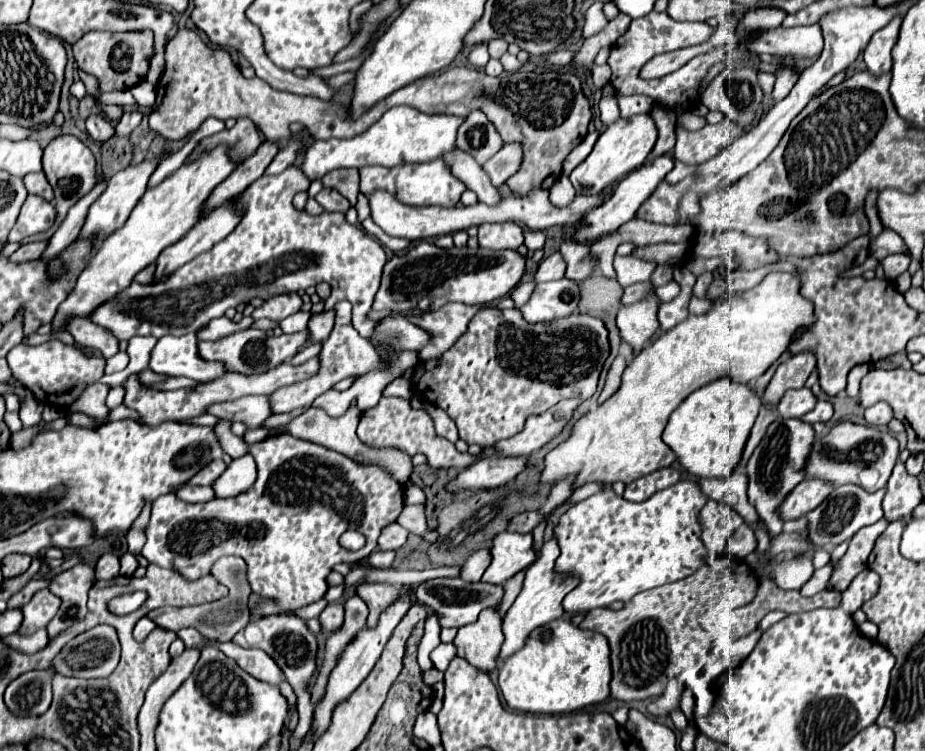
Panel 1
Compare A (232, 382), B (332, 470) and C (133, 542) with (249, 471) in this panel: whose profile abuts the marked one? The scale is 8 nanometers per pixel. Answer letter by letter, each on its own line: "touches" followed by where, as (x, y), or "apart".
A: apart
B: touches (251, 484)
C: apart

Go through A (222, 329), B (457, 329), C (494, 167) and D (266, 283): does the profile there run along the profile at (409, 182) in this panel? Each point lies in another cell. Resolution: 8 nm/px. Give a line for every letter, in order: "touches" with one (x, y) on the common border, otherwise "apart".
A: apart
B: apart
C: apart
D: apart

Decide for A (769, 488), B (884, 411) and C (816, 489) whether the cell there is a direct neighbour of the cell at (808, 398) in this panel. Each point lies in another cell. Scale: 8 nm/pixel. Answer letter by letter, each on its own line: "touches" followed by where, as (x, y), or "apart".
A: touches (789, 418)
B: apart
C: apart

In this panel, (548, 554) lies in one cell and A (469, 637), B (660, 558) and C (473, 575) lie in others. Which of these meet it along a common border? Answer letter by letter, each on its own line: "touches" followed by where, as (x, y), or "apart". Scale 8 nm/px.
A: touches (502, 643)
B: touches (564, 572)
C: apart

